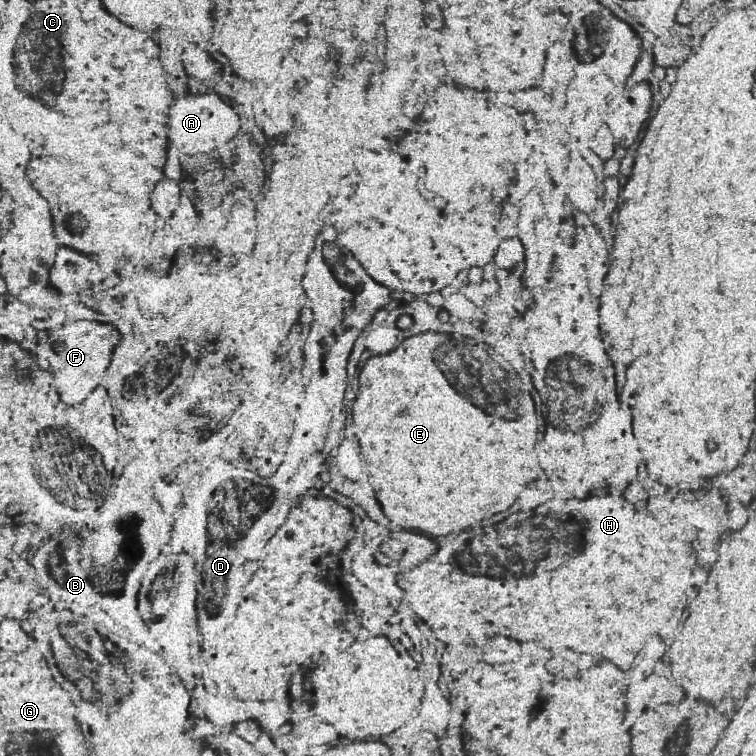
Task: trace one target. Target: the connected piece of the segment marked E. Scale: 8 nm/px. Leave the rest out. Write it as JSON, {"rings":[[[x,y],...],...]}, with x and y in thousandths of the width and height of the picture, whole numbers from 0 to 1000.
{"rings":[[[587,439],[587,442],[553,442],[537,450],[532,458],[526,458],[521,466],[508,471],[495,471],[481,489],[481,508],[476,513],[476,524],[468,532],[468,563],[471,563],[471,579],[479,590],[479,598],[484,603],[487,619],[489,619],[489,635],[497,646],[497,656],[503,661],[503,669],[513,688],[521,696],[529,696],[534,701],[558,704],[571,712],[595,712],[606,706],[608,701],[643,688],[646,683],[661,680],[675,675],[693,646],[698,646],[704,638],[712,635],[714,624],[714,606],[709,598],[709,582],[712,582],[712,550],[706,542],[706,534],[701,526],[690,524],[685,495],[680,495],[677,484],[669,479],[664,468],[659,468],[651,458],[638,455],[627,447],[603,442],[603,439]]]}

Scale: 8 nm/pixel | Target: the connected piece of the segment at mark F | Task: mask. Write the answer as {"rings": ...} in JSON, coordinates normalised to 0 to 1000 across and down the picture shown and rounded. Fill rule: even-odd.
{"rings":[[[101,423],[87,429],[79,437],[66,439],[66,452],[63,452],[63,463],[66,463],[66,489],[74,497],[74,513],[79,526],[87,534],[103,534],[108,532],[119,519],[124,519],[132,505],[135,497],[146,481],[148,474],[148,460],[156,450],[156,439],[148,437],[148,431],[135,423]]]}

